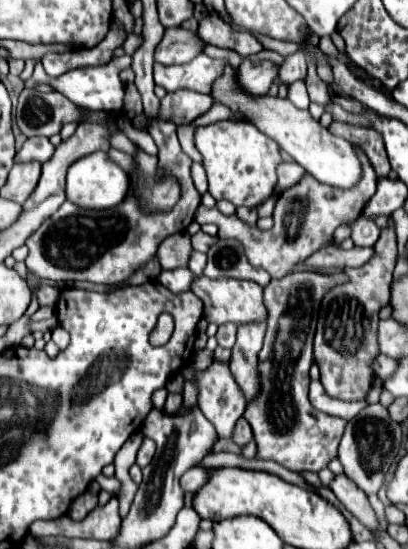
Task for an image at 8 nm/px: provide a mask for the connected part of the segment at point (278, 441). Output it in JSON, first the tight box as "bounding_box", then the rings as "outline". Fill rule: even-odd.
{"bounding_box":[245,270,347,472],"outline":[[[311,270],[291,272],[285,278],[271,280],[265,286],[265,304],[269,310],[265,342],[259,352],[259,370],[263,376],[263,392],[255,402],[247,404],[245,418],[253,428],[257,442],[257,458],[273,460],[293,472],[319,472],[337,456],[345,420],[315,410],[307,398],[309,368],[313,364],[313,334],[317,324],[317,308],[327,288],[341,284],[347,276],[323,276]]]}

